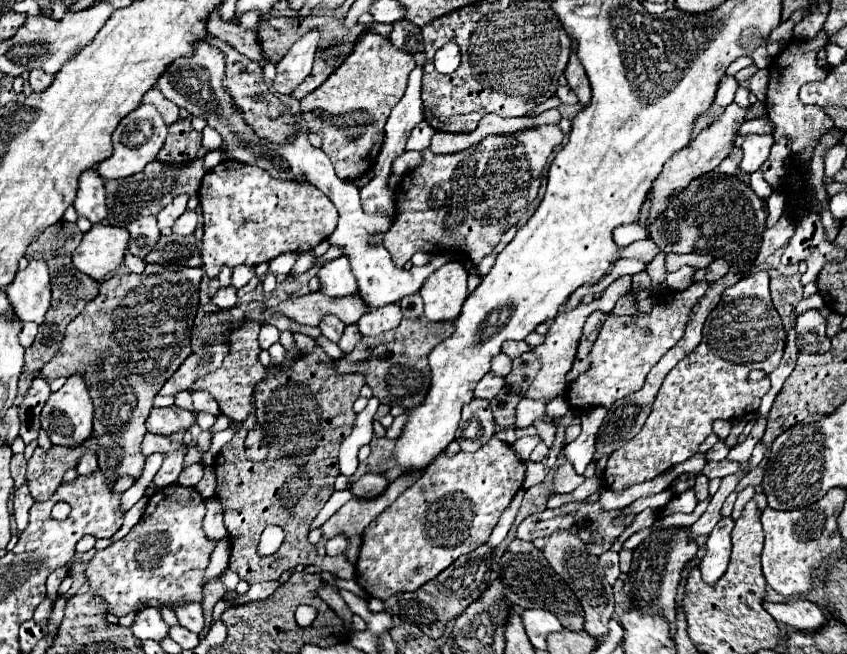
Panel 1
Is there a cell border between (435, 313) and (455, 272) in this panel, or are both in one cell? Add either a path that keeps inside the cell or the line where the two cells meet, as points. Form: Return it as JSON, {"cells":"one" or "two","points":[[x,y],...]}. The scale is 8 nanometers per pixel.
{"cells":"one","points":[[441,290],[449,286]]}

